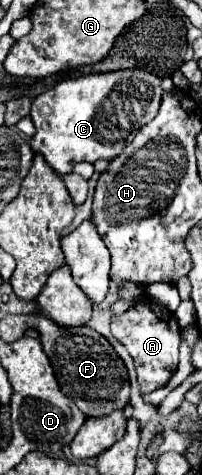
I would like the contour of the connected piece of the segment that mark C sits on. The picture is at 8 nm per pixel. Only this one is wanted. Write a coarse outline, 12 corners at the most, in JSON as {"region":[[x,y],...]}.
{"region":[[144,69],[66,79],[30,139],[60,177],[112,161],[158,115]]}

